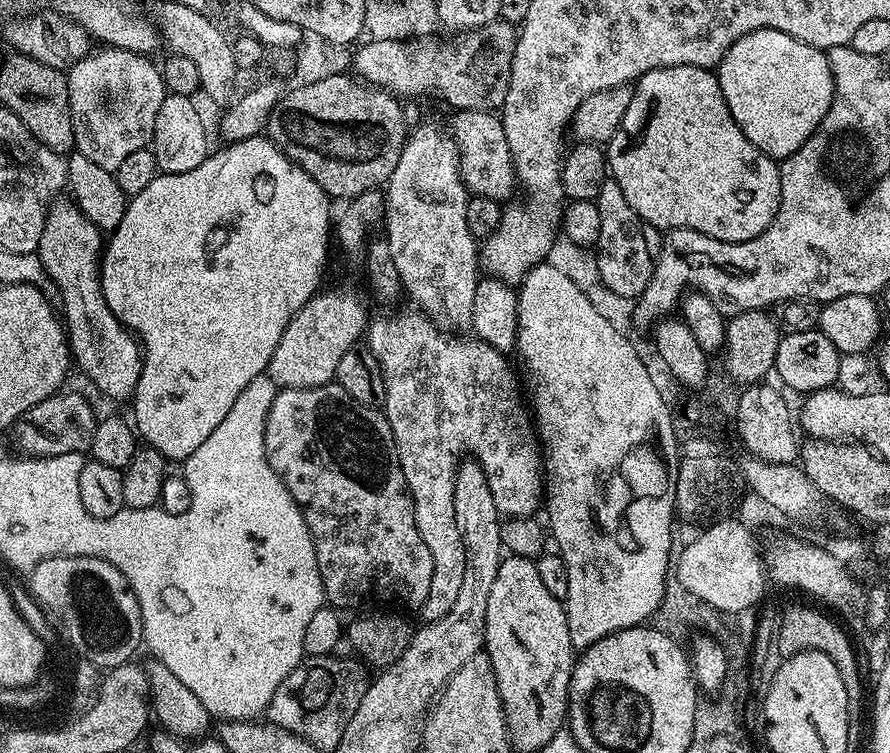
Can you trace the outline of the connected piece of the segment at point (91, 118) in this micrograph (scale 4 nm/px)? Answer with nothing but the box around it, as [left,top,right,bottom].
[67,46,166,173]

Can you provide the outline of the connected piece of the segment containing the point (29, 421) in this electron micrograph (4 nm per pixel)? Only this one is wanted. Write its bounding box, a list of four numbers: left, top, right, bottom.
[14,390,98,456]

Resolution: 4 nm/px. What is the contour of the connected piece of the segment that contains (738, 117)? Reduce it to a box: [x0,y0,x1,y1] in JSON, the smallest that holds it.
[718,28,836,162]

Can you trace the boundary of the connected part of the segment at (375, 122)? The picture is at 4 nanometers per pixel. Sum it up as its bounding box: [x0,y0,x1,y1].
[266,74,406,198]

